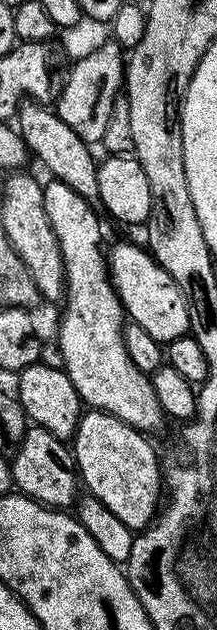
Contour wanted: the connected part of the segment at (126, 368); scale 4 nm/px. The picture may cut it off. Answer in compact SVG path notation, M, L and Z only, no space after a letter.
M47 180L42 194L44 211L54 228L66 272L66 310L62 313L56 338L62 368L90 409L110 413L139 431L158 429L164 422L164 414L156 400L156 391L152 391L150 377L132 363L124 347L122 300L114 289L104 249L102 253L102 225L94 214L95 206L76 195L76 191L63 181Z

